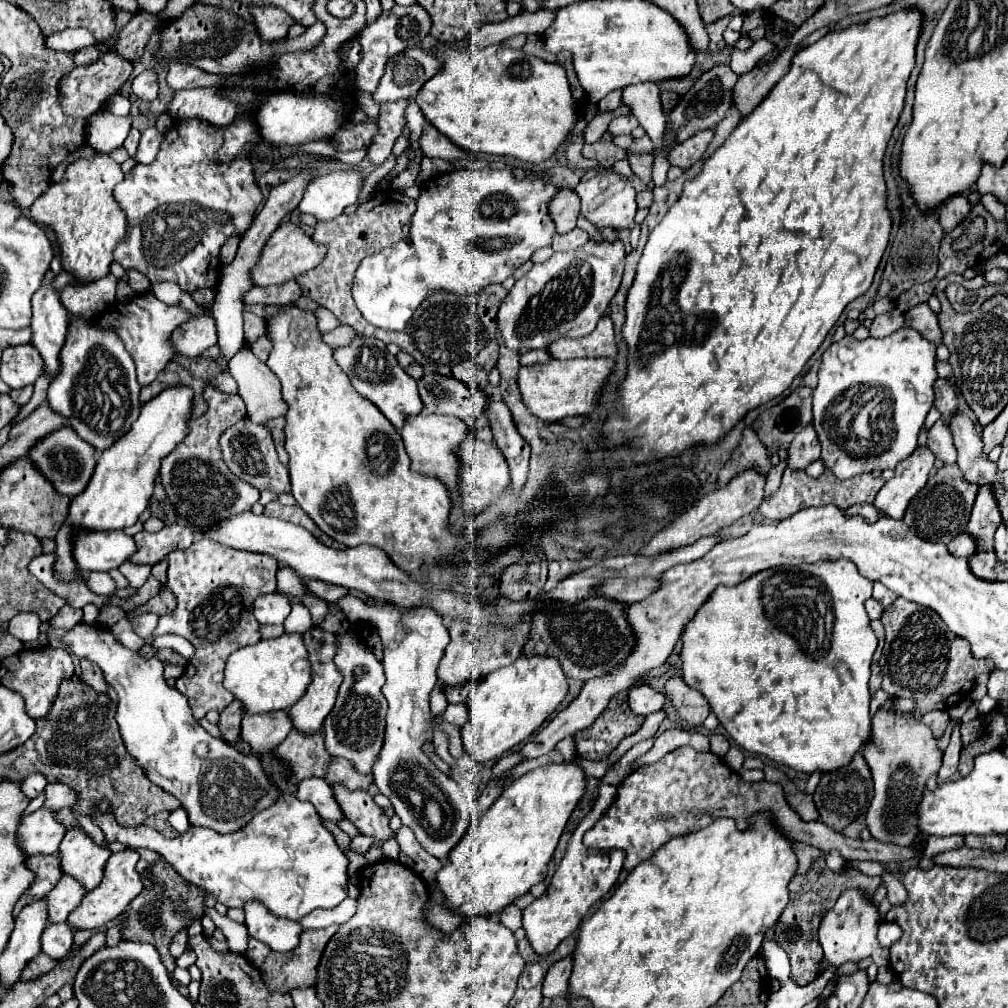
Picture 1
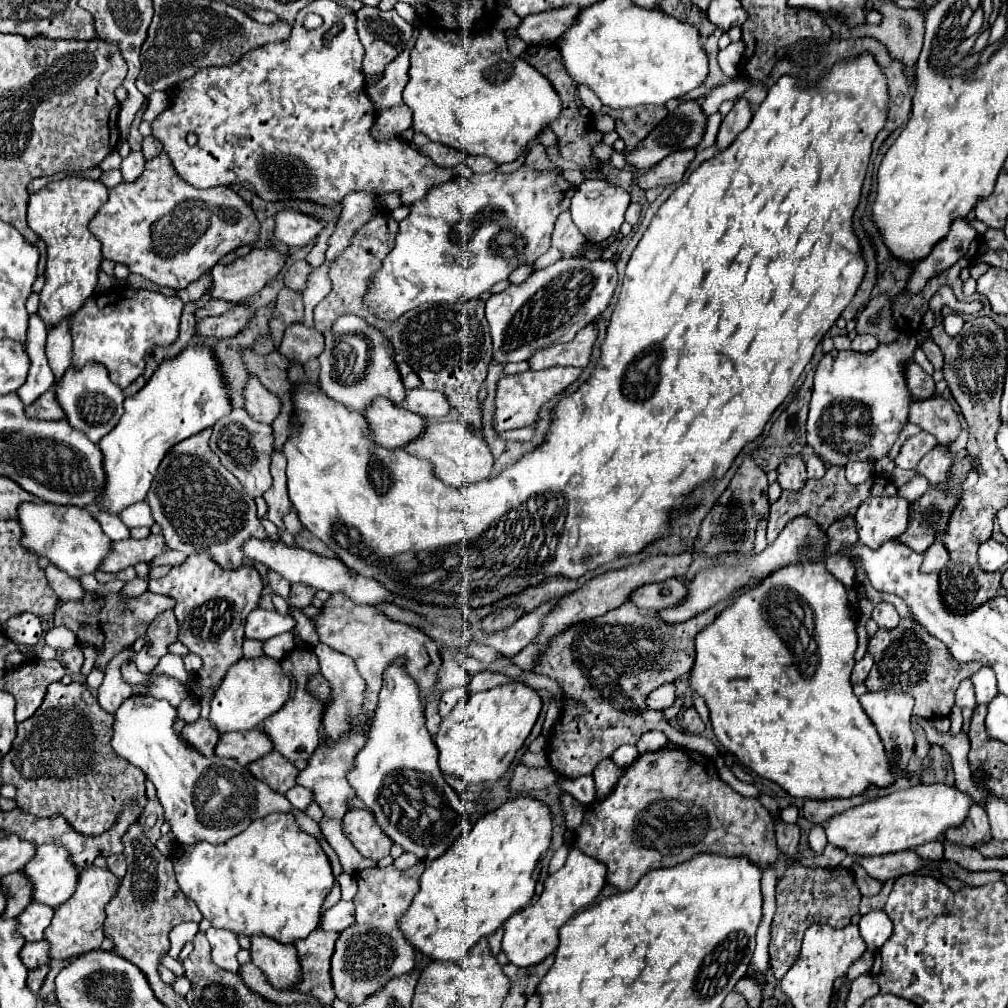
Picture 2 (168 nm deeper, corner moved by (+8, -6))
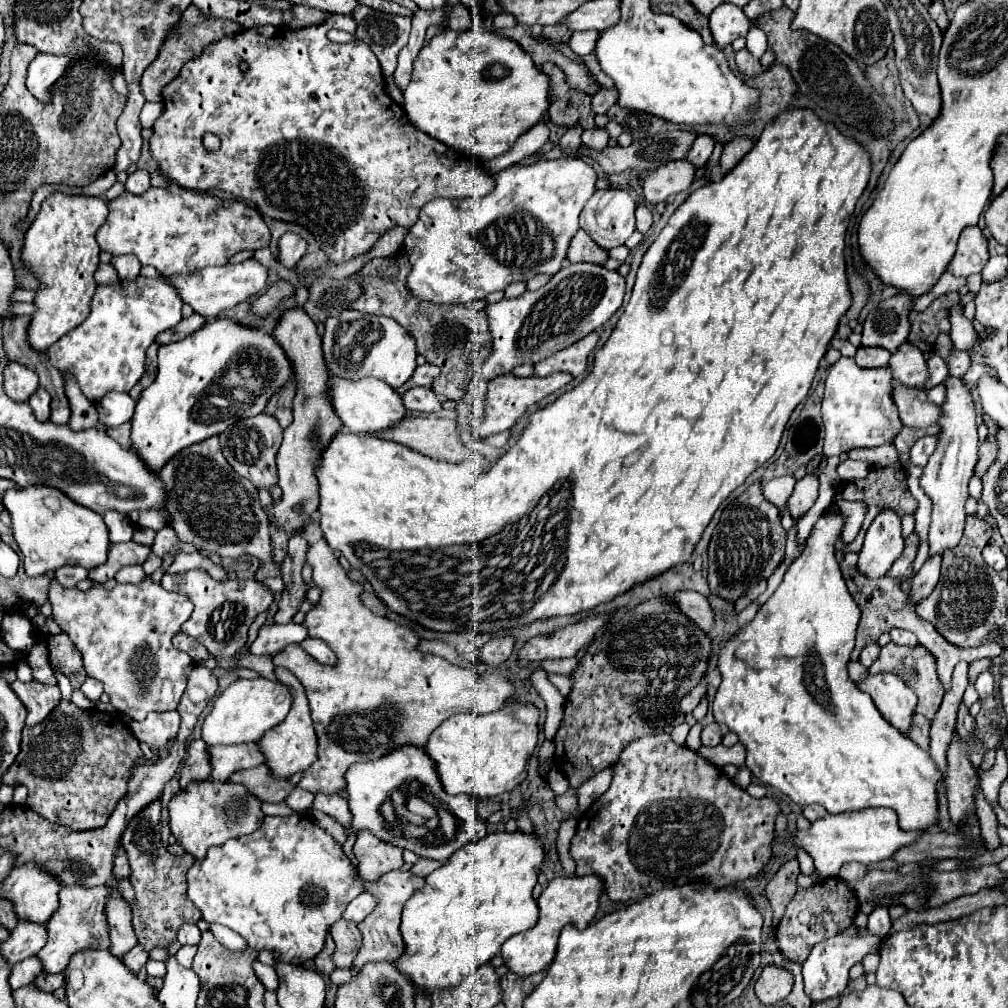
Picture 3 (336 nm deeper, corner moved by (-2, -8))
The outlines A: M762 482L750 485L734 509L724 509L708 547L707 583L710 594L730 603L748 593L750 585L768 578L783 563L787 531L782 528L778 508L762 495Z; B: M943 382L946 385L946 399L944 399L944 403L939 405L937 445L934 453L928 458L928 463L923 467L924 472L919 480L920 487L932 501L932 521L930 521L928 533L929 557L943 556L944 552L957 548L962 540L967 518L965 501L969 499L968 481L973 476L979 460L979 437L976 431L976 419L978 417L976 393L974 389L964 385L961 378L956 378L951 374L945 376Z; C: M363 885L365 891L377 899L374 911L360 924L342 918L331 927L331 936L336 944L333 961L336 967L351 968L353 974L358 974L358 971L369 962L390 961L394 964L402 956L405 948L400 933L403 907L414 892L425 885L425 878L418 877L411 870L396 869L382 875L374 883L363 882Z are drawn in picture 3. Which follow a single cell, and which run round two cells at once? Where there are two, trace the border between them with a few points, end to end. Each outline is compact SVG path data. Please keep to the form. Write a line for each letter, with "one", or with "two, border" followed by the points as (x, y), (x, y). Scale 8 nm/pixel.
A: one
B: one
C: two, border (359, 924), (358, 929), (362, 941), (351, 968)

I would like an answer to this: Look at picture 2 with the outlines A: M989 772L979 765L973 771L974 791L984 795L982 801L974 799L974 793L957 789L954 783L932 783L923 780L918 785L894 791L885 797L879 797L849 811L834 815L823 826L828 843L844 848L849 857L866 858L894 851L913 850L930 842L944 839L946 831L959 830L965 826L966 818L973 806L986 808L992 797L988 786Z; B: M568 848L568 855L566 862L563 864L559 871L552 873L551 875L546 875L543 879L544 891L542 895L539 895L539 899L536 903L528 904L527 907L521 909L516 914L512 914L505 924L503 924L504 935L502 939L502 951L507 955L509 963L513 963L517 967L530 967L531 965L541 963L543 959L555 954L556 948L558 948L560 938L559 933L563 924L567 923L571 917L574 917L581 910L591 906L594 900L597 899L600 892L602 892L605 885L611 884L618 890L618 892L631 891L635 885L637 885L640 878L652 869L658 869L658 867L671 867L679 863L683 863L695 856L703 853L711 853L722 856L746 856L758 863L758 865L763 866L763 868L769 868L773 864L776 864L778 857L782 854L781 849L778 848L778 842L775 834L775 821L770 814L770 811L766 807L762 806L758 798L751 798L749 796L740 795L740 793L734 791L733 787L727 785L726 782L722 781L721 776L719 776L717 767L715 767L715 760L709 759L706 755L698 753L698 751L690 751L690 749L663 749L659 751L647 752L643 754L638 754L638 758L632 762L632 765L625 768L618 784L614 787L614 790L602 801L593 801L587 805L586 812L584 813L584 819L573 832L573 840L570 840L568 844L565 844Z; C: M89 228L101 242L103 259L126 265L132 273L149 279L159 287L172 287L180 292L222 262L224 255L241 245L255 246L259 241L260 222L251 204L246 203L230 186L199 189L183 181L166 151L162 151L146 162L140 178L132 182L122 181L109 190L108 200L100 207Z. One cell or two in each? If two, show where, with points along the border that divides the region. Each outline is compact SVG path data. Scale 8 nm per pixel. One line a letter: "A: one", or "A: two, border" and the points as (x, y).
A: one
B: two, border (573, 839), (574, 844), (586, 855), (600, 860), (605, 865), (607, 882)
C: one

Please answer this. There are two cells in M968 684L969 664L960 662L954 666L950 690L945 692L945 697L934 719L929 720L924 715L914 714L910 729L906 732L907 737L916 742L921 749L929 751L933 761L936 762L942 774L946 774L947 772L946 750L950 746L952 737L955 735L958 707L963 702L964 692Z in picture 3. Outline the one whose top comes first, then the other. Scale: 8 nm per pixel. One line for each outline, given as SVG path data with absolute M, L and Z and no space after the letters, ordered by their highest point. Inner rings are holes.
M960 662L954 666L950 690L945 692L940 708L931 720L929 753L942 774L947 772L946 750L955 735L958 707L968 684L969 664Z
M921 714L912 716L910 729L906 732L909 739L916 742L924 751L929 751L931 741L931 720Z

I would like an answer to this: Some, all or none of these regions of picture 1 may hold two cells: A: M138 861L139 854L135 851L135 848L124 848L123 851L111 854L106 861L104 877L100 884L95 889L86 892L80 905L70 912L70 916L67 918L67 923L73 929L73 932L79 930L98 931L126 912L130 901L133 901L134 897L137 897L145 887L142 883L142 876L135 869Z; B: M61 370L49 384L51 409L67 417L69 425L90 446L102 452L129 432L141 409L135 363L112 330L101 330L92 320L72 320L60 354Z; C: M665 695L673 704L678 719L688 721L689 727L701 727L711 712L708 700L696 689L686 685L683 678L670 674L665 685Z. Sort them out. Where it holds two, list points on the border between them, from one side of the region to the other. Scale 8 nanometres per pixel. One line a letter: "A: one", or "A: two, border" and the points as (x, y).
A: one
B: one
C: one

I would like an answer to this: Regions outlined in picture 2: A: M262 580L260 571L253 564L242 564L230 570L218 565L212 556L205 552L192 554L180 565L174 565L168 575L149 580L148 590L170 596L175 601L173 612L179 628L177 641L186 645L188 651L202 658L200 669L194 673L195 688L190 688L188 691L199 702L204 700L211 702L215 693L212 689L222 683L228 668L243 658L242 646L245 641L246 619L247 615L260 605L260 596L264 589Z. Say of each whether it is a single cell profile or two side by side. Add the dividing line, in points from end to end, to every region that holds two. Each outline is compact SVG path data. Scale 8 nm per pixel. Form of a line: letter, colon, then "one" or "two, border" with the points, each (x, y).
A: one

